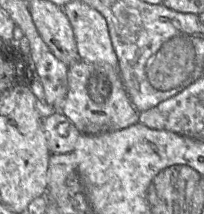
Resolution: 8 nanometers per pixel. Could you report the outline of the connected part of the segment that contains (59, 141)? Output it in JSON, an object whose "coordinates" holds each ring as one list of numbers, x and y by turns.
{"coordinates":[[55,111,54,114,44,119,43,125,51,154,74,151,81,132,61,111]]}

